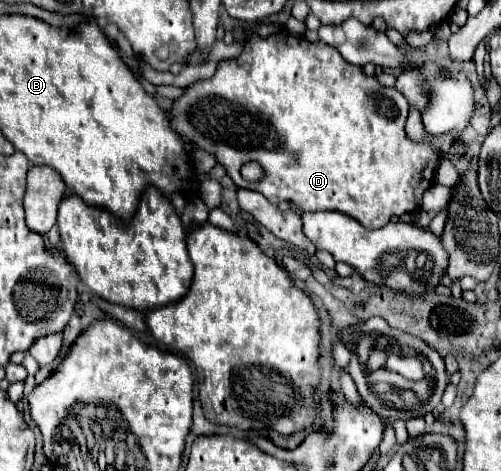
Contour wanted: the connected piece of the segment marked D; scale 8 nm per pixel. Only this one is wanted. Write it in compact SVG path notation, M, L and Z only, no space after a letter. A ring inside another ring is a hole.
M280 31L280 33L276 33L276 35L268 37L268 39L262 39L258 35L250 37L248 43L244 45L244 51L242 51L240 57L230 59L230 61L222 61L212 79L192 83L186 89L186 93L174 103L174 109L170 113L172 127L186 141L194 143L198 149L204 149L204 151L212 153L216 157L216 161L226 169L226 173L232 177L232 181L238 187L262 193L272 205L280 205L282 201L292 201L302 211L334 209L334 211L340 211L340 213L356 219L366 229L380 229L380 227L388 225L392 215L400 217L404 213L420 211L422 195L434 183L434 173L436 173L436 169L440 165L440 155L438 155L438 151L434 147L408 139L408 135L404 131L406 117L408 117L408 101L404 99L404 95L400 95L400 91L396 91L394 87L388 89L388 87L380 85L376 81L376 77L366 77L360 67L352 67L352 63L344 63L344 59L340 59L340 53L334 47L328 47L328 45L324 45L320 41L318 43L310 43L304 37L296 37L296 35L292 35L288 31ZM248 161L260 163L260 167L264 171L264 177L260 181L256 181L256 183L250 183L250 181L246 181L240 175L240 167L244 163L248 163Z

